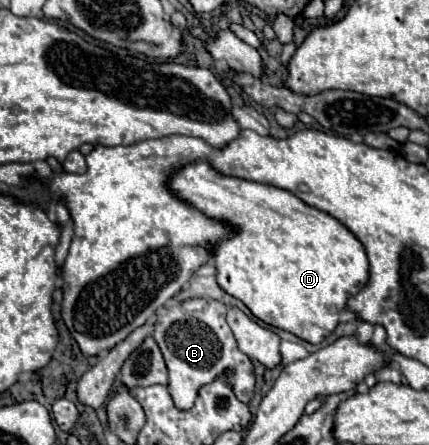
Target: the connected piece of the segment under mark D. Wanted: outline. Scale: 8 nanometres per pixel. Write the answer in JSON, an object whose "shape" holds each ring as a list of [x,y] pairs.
{"shape":[[[206,161],[190,163],[178,169],[172,175],[170,187],[180,199],[198,207],[204,215],[222,219],[238,229],[234,237],[216,245],[214,261],[218,269],[218,285],[232,297],[240,299],[260,321],[272,327],[284,329],[316,345],[336,329],[338,317],[348,299],[368,283],[368,257],[364,245],[354,237],[354,233],[328,213],[306,205],[290,191],[238,177],[224,177]]]}

